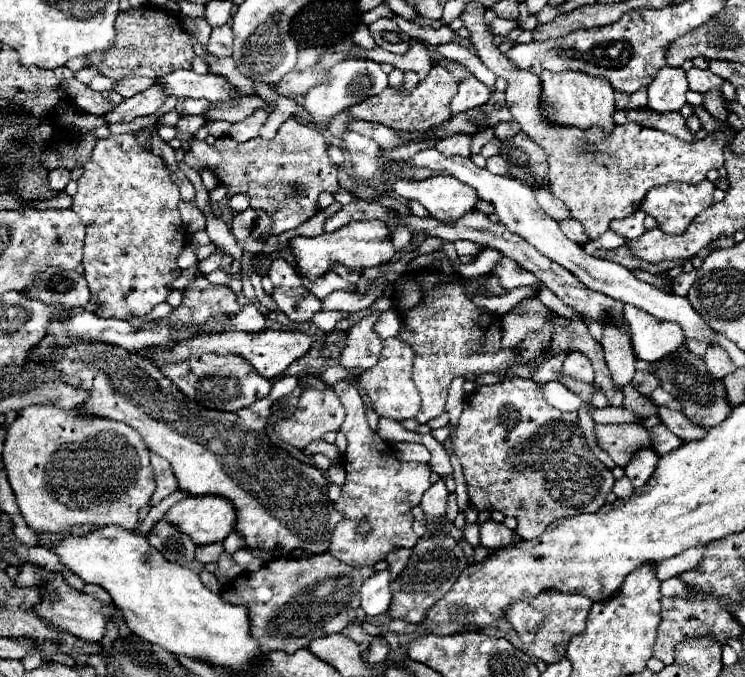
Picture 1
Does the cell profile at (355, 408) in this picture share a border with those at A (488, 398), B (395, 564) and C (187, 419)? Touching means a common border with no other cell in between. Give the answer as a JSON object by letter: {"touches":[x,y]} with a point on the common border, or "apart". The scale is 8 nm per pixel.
{"A":"apart","B":{"touches":[396,548]},"C":{"touches":[335,525]}}

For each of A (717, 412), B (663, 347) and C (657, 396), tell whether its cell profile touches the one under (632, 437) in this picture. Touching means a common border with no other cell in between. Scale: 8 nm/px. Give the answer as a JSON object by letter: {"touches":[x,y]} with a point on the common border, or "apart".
{"A":"apart","B":"apart","C":"apart"}

